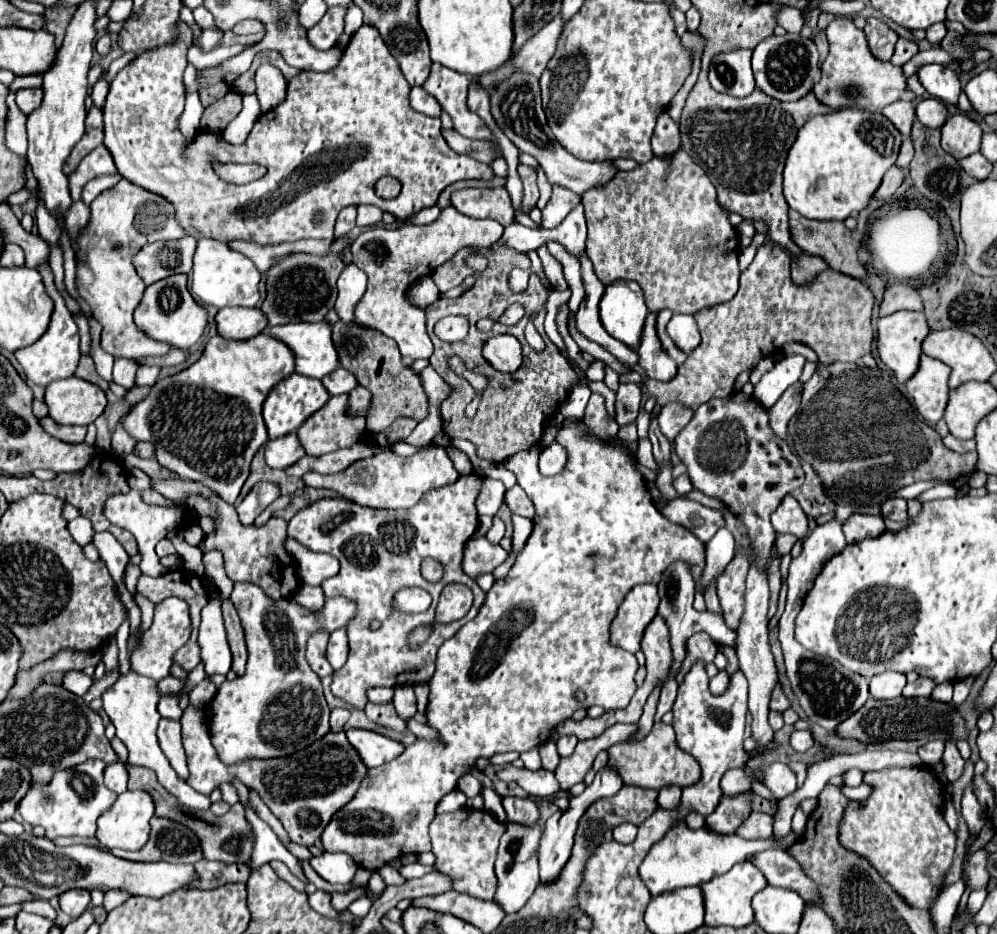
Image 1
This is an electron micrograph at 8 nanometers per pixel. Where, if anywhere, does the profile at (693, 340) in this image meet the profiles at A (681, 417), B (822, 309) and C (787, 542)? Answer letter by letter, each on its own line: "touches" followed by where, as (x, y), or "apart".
A: apart
B: touches (699, 334)
C: apart

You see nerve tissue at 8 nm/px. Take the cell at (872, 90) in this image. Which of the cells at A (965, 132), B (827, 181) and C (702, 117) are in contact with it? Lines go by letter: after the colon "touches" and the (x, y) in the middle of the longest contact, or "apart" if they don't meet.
A: apart
B: touches (858, 108)
C: touches (821, 101)

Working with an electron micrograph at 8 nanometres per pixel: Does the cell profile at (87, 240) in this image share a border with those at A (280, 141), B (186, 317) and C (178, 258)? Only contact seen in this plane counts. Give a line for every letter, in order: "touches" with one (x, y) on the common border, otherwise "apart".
A: touches (163, 197)
B: touches (142, 330)
C: touches (141, 248)

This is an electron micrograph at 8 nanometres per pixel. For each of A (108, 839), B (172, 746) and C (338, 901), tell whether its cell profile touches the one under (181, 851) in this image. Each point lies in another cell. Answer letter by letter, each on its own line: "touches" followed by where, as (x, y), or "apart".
A: touches (140, 847)
B: apart
C: apart

